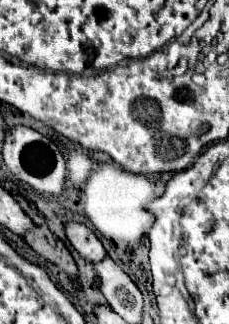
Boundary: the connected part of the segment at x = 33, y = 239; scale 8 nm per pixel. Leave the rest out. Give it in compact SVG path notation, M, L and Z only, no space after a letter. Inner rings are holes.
M35 226L33 230L23 234L25 242L41 256L45 256L47 260L51 260L53 264L59 266L59 270L75 276L77 274L77 266L73 262L71 252L67 250L67 246L45 226Z

